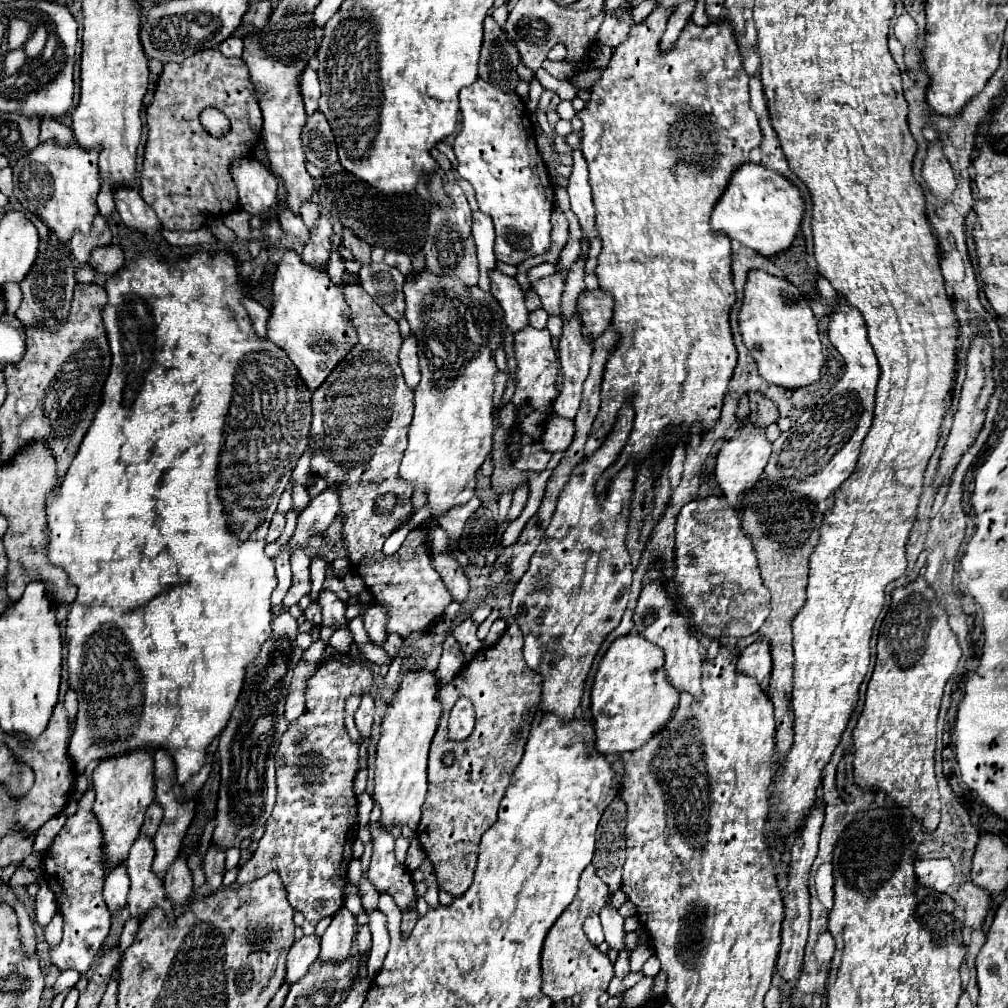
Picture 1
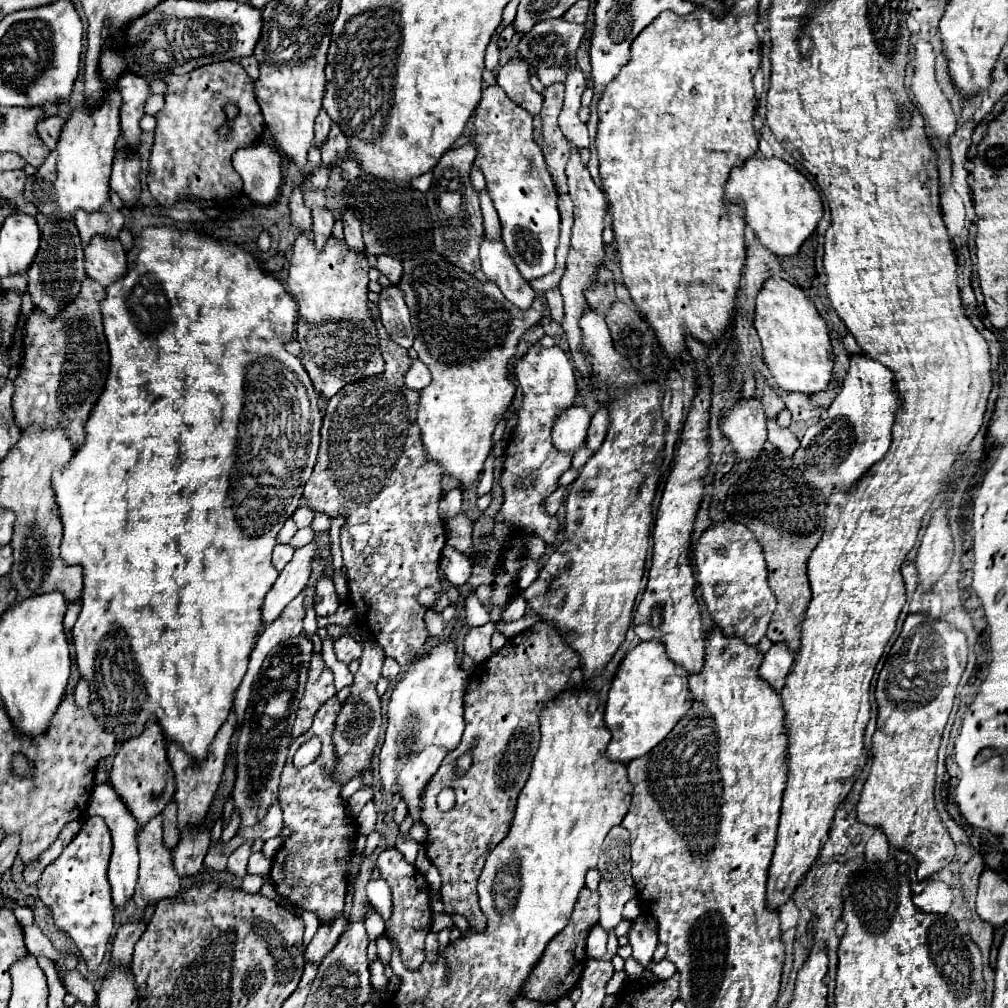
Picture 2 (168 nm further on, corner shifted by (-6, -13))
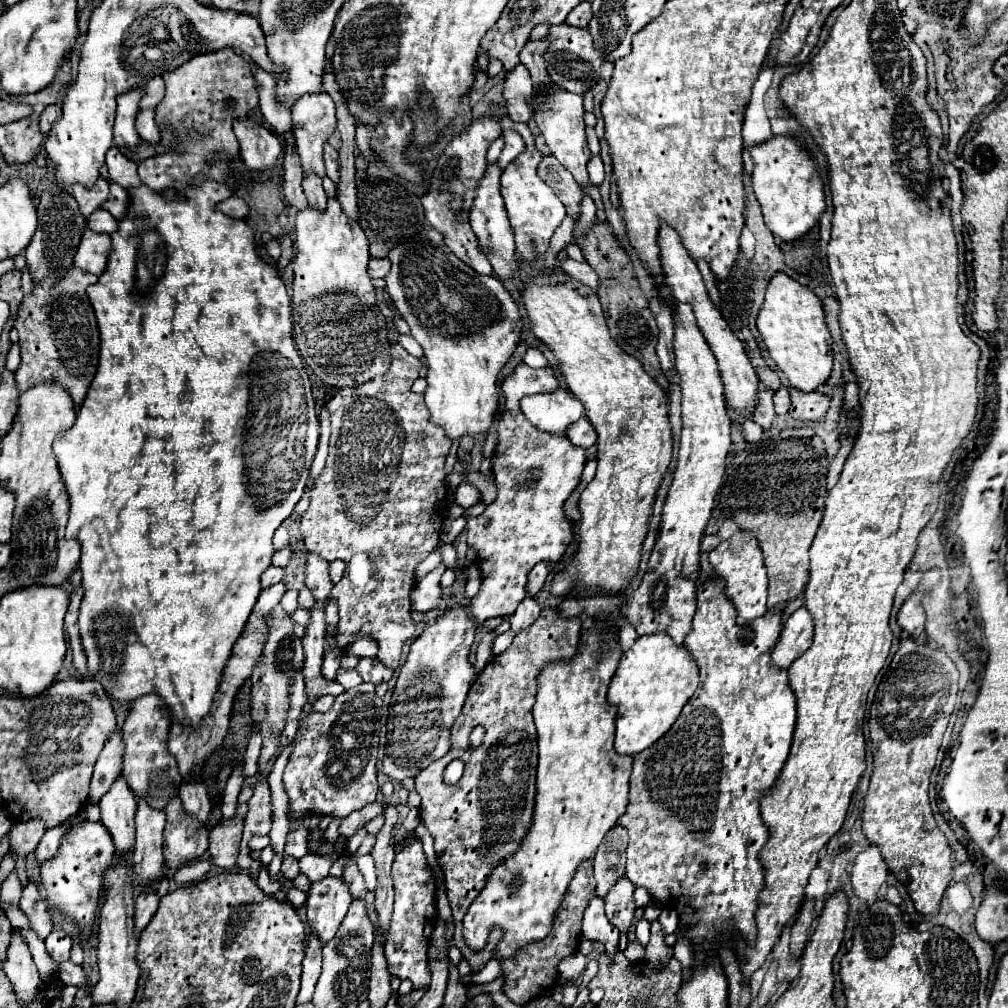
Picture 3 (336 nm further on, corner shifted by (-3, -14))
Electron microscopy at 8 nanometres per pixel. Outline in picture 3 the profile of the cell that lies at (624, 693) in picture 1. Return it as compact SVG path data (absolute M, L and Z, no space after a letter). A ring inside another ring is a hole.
M643 635L623 653L619 667L611 679L607 699L619 707L615 751L619 755L637 755L653 745L677 721L683 705L693 697L699 685L699 669L695 657L673 643L669 635Z

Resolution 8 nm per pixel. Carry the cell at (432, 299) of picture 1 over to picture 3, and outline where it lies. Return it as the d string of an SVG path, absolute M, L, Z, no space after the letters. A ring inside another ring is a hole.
M430 225L427 229L421 227L416 235L389 251L389 261L391 271L385 277L385 289L411 327L413 339L425 349L425 359L429 365L425 377L429 383L425 391L425 403L431 413L431 421L439 423L451 441L461 439L465 433L469 433L473 439L481 439L493 425L499 405L497 375L519 343L521 319L517 305L499 279L475 273L467 263L455 257L455 253L445 245L443 235Z

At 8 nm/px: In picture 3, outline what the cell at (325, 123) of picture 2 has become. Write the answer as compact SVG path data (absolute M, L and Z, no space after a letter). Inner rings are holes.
M329 143L325 145L325 165L327 165L329 179L337 185L339 183L339 153Z

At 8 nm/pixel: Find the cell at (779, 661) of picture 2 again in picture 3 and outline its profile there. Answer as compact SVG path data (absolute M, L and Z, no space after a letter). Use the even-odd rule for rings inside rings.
M799 607L785 623L779 643L773 649L773 665L787 669L797 657L801 657L813 641L813 617L807 607Z

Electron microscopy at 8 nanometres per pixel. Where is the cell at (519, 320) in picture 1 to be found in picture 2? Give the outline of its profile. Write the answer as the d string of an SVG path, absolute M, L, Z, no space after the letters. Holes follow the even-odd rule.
M484 238L480 246L480 262L482 262L482 272L486 274L486 278L500 288L506 300L510 300L520 310L530 308L536 294L516 270L512 258L508 258L508 252L504 250L502 240L492 242Z

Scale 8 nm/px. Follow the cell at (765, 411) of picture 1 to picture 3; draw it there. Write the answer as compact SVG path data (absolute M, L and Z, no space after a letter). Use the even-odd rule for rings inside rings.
M739 251L737 261L733 263L733 267L731 267L731 271L729 271L729 275L727 275L727 279L717 281L717 289L719 289L719 297L721 297L721 313L723 313L725 321L731 325L731 329L735 331L735 335L745 343L745 351L747 351L747 355L751 357L751 363L755 365L757 377L759 377L767 387L777 389L777 387L781 385L781 381L779 381L777 373L765 363L765 359L763 359L763 355L761 355L761 347L757 345L755 337L749 333L749 323L743 321L743 317L749 317L749 309L751 309L751 303L747 303L747 301L753 299L753 291L751 291L751 289L753 289L753 269L751 269L751 261L745 259L743 251Z

